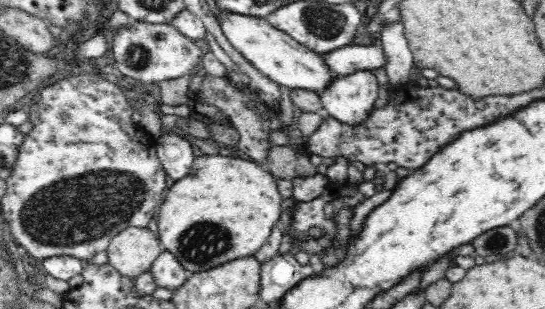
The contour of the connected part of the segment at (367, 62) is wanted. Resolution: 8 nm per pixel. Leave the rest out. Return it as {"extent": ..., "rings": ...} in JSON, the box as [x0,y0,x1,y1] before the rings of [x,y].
{"extent":[321,45,387,78],"rings":[[[347,45],[344,48],[333,50],[321,55],[325,63],[331,67],[335,78],[347,76],[357,70],[375,70],[387,64],[387,55],[382,46]]]}

